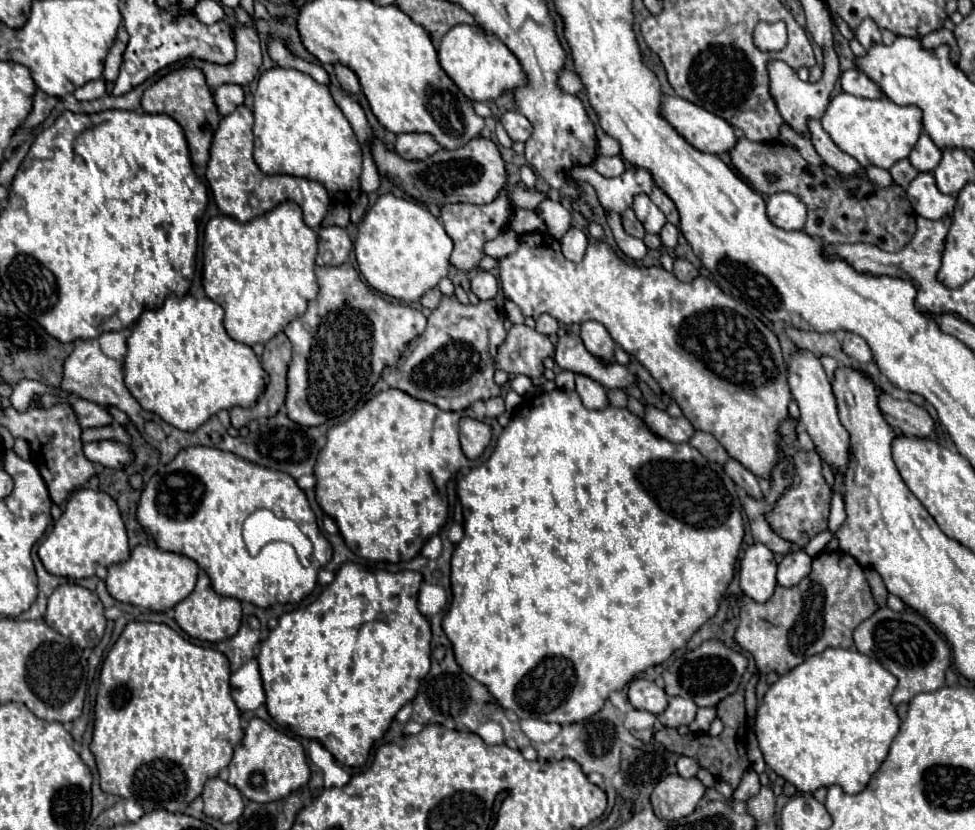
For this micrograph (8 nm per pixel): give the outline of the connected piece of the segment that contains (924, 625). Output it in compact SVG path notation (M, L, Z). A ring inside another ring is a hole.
M888 607L878 609L870 619L856 627L854 645L860 653L876 657L898 679L898 687L892 695L894 705L908 703L918 693L944 687L944 673L950 665L950 647L942 635L912 609L904 613L896 613Z

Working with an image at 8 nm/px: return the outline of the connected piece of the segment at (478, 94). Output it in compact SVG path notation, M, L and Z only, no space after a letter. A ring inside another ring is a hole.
M454 25L440 41L438 61L446 75L460 87L460 91L472 101L492 101L504 91L526 83L526 75L514 53L492 33L474 25Z

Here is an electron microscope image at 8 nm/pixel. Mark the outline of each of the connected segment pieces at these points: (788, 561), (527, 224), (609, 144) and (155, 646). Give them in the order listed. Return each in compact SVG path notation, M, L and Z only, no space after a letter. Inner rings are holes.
M806 551L784 555L782 561L778 563L778 573L776 573L778 585L782 587L796 585L802 577L806 577L806 573L810 573L810 563L812 563L812 557L808 557Z
M514 209L510 217L510 229L516 231L518 235L528 233L528 231L546 231L544 223L538 219L534 211L528 209Z
M602 135L600 139L598 139L598 143L600 143L600 155L620 155L620 145L614 141L614 139L610 139L608 135Z
M130 621L126 625L126 629L122 631L122 635L118 637L118 641L114 643L114 647L110 649L108 657L102 663L102 671L100 671L100 687L98 687L98 695L96 695L96 707L94 707L94 735L92 735L92 743L90 743L90 751L96 757L98 763L98 771L100 771L100 787L104 793L110 795L120 795L122 799L130 799L136 801L146 813L154 811L154 809L166 809L170 813L184 813L186 807L200 797L204 783L210 777L216 777L232 759L234 747L242 741L244 733L240 727L240 711L230 695L230 663L226 659L226 655L222 655L216 649L210 647L200 647L194 645L186 639L182 639L176 631L172 631L168 625L162 623L150 623L150 621Z

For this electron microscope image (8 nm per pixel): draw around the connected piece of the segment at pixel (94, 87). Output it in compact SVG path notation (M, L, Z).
M98 79L98 81L90 81L90 83L82 85L82 87L78 87L74 91L74 97L78 101L92 101L92 99L102 97L104 93L106 93L106 83L104 83L104 79Z

